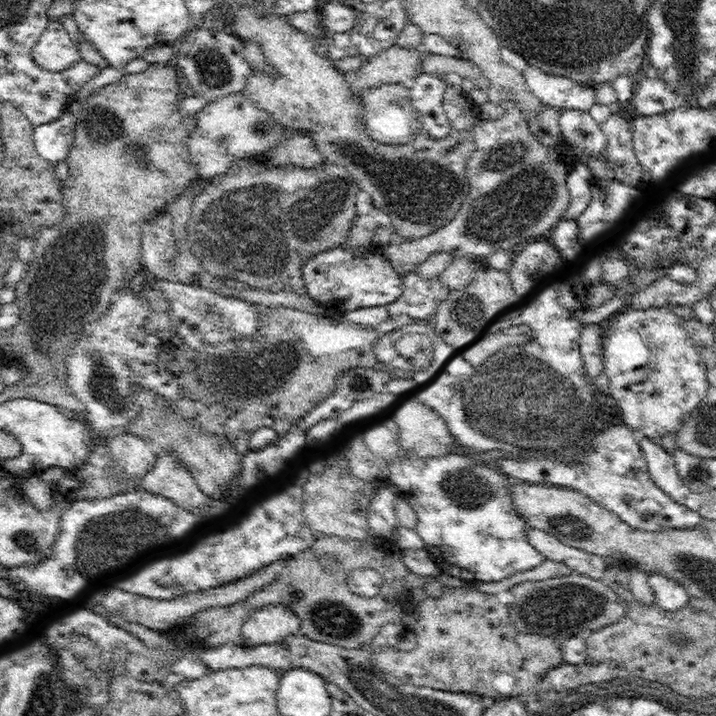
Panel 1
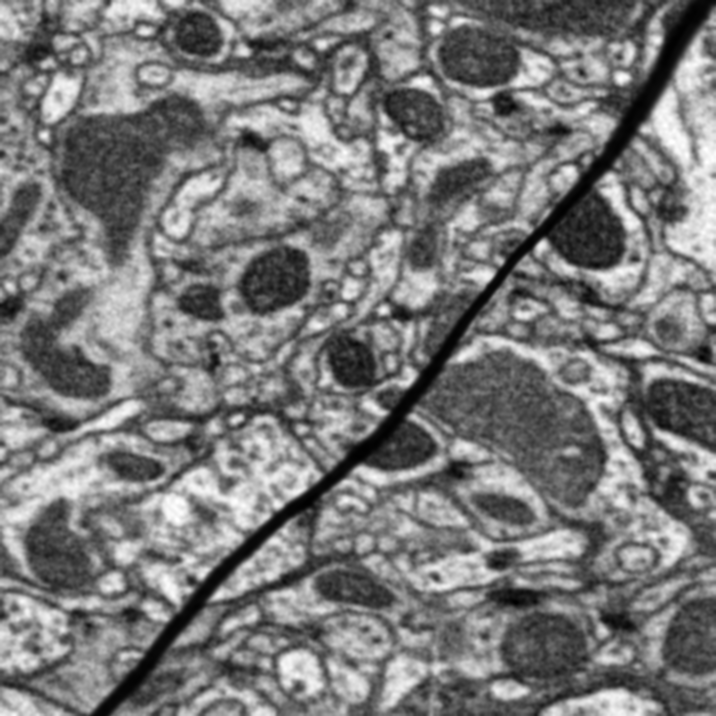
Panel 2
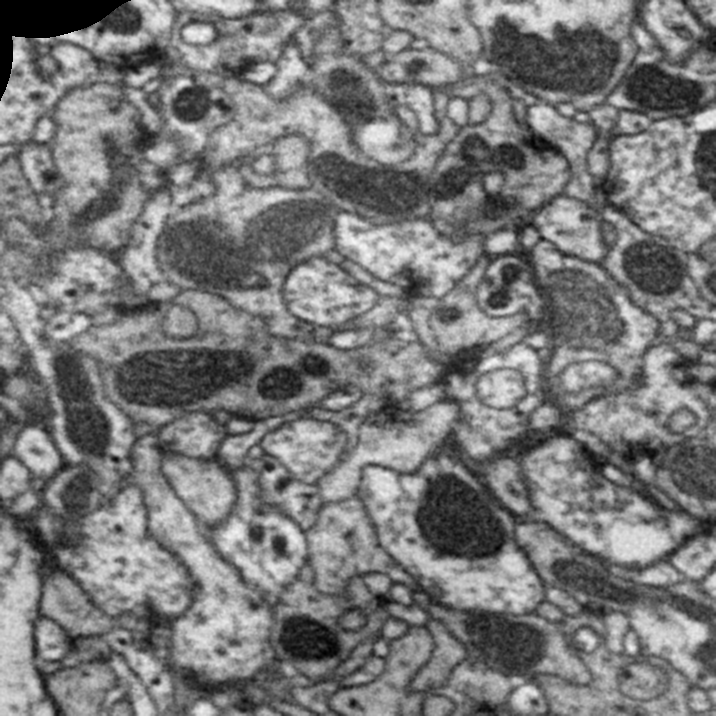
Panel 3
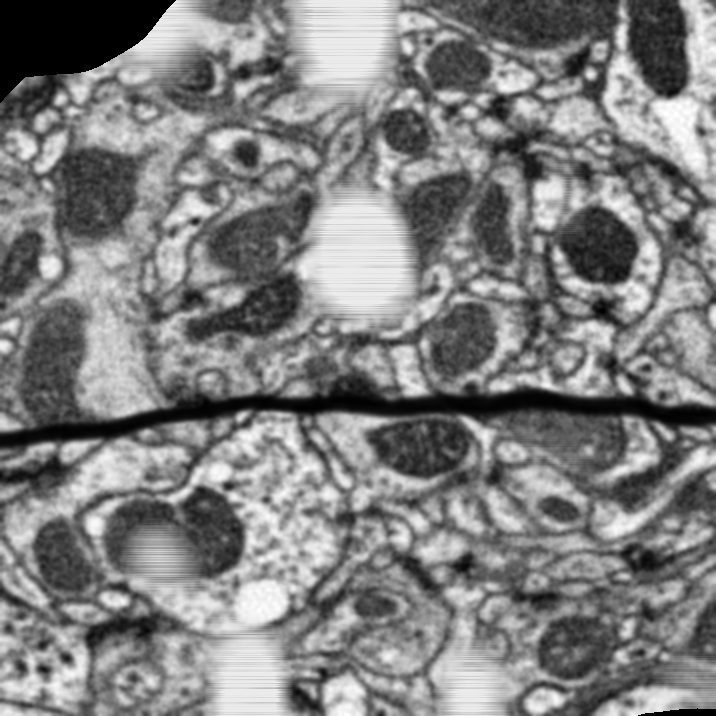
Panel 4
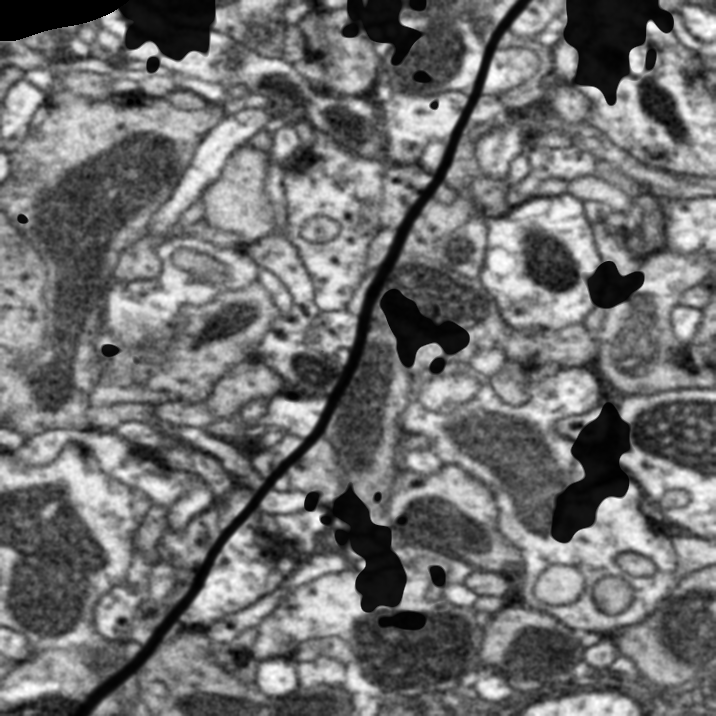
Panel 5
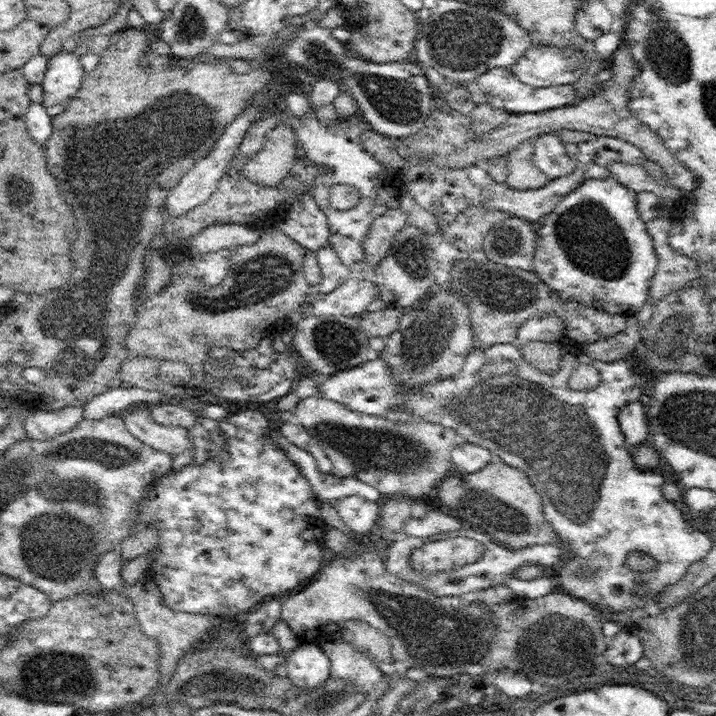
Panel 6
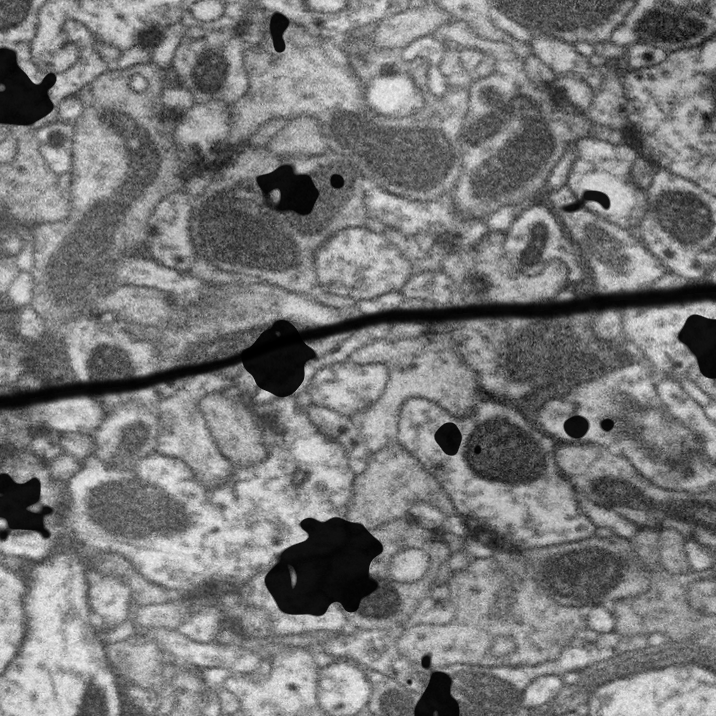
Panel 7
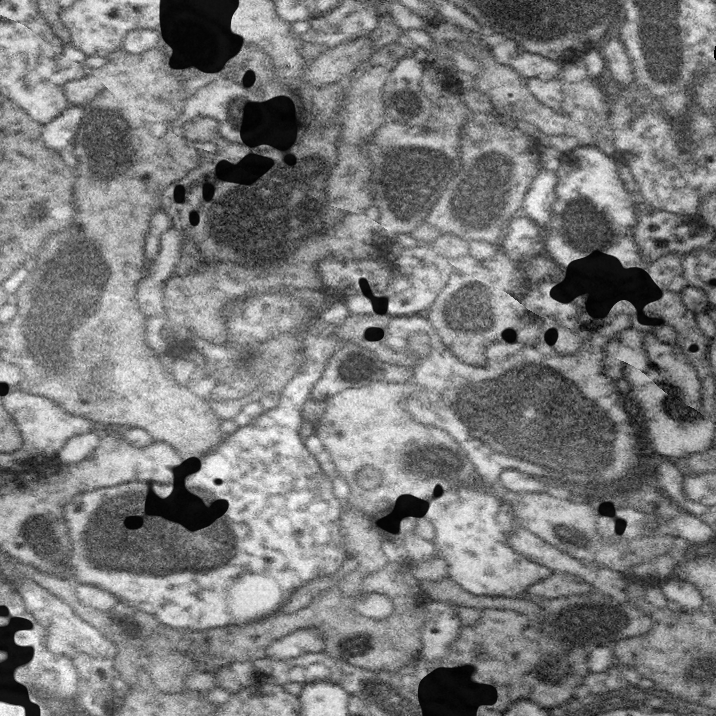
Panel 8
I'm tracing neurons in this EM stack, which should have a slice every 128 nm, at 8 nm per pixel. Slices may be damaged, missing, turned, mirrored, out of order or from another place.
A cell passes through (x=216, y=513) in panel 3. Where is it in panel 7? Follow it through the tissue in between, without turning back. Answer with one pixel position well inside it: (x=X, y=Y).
(x=235, y=431)

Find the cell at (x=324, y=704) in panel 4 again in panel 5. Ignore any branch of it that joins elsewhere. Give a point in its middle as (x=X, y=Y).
(x=277, y=676)

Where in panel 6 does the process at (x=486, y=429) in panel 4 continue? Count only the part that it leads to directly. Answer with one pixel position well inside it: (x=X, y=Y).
(x=603, y=506)

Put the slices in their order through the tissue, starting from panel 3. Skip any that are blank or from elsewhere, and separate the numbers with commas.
3, 7, 1, 8, 4, 2, 6, 5

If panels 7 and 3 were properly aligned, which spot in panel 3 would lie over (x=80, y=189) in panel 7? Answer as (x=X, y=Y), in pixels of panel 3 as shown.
(x=54, y=198)

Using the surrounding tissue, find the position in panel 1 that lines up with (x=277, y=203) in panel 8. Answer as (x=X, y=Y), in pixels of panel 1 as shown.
(x=272, y=206)

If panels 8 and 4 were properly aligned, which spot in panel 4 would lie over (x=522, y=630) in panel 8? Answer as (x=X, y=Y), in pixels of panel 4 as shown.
(x=536, y=619)

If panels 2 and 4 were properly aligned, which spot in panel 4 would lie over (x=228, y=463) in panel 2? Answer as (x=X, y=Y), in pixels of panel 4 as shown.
(x=232, y=462)

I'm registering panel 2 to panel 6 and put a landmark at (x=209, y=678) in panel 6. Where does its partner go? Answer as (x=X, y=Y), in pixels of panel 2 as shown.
(x=194, y=665)

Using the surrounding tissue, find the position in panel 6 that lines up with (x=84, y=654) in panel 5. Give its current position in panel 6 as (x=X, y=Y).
(x=90, y=607)

